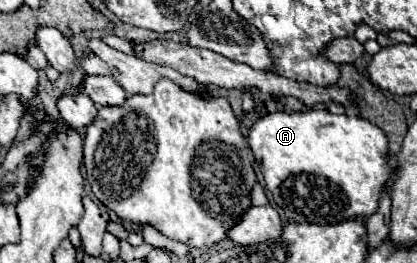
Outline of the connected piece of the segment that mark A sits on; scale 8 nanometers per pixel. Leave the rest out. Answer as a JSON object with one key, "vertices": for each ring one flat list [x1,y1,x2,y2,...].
{"vertices":[[321,108,307,112,271,112,253,122,247,134,249,148,261,166,265,190,293,222,337,224,349,218,367,218,377,210,379,192,387,186,391,166,387,138,375,124,355,114,331,114]]}

